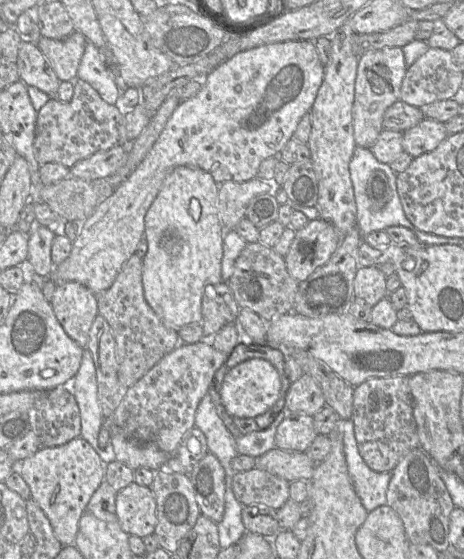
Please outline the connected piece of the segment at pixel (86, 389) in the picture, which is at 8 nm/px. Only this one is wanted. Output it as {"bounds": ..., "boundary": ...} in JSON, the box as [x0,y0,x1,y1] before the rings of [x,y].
{"bounds":[62,350,104,451],"boundary":[[[84,350],[76,375],[66,386],[62,387],[67,387],[78,404],[81,417],[80,437],[86,440],[96,451],[100,450],[98,435],[104,418],[97,397],[95,365],[88,350]]]}

